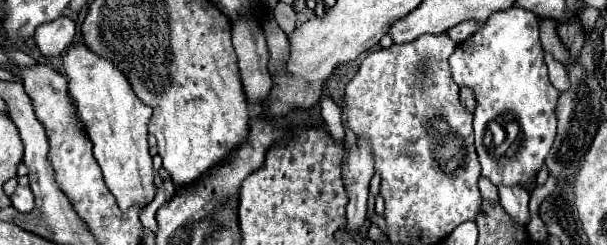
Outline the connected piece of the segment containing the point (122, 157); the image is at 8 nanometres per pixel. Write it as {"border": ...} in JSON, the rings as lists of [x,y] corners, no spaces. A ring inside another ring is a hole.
{"border":[[[85,43],[73,45],[63,55],[65,75],[69,79],[69,93],[77,103],[79,117],[87,125],[93,141],[93,155],[103,171],[107,189],[115,195],[119,207],[125,211],[135,203],[149,203],[155,195],[153,163],[147,145],[147,121],[151,107],[143,105],[133,93],[125,73],[105,57],[97,57]]]}

